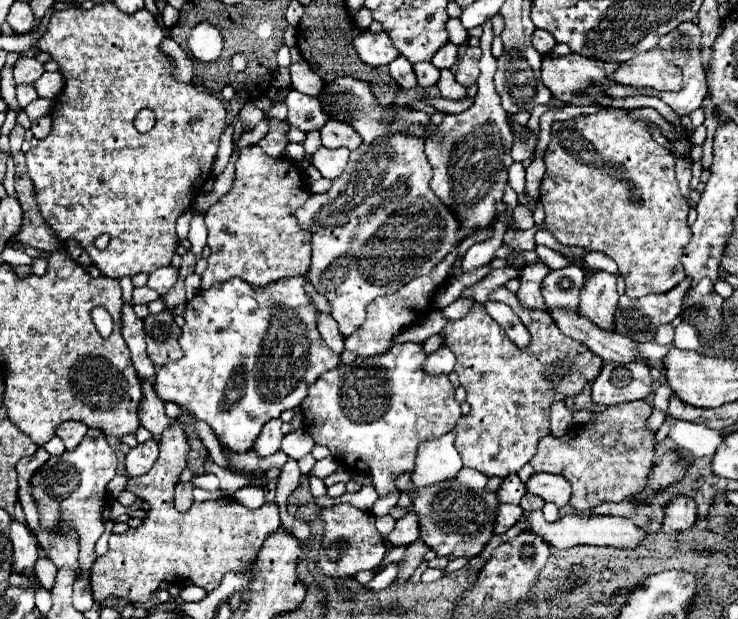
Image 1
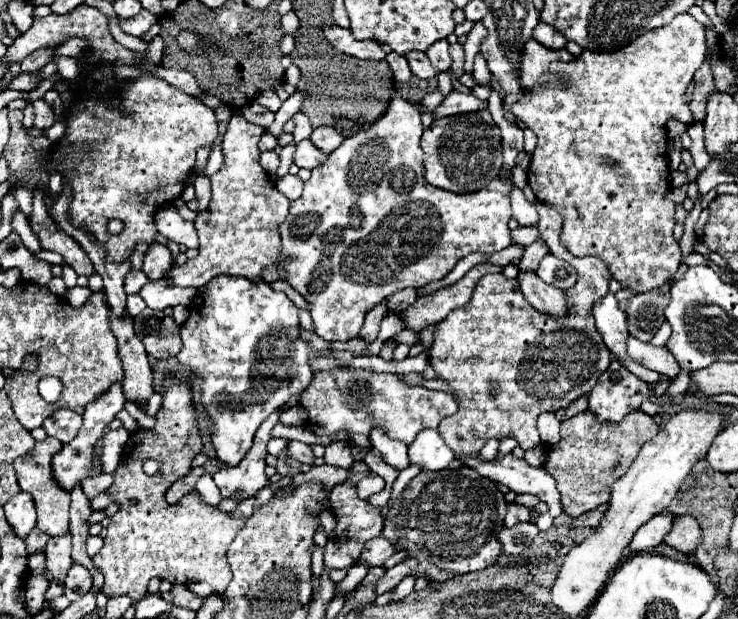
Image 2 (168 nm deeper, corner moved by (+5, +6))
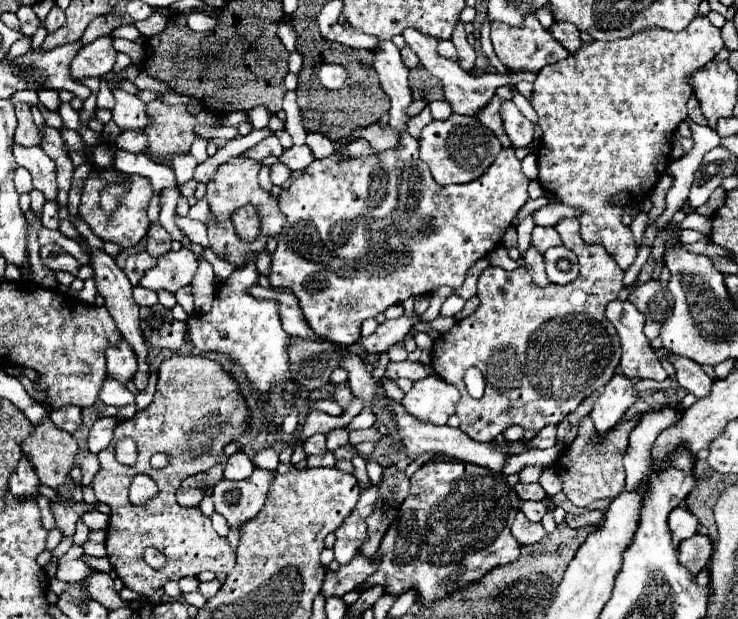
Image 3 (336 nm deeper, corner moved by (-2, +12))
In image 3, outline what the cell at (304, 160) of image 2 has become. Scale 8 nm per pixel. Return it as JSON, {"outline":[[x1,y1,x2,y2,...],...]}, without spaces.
{"outline":[[292,146,292,148,284,150,284,154,278,160,282,164,286,164,292,172,296,172,296,170,302,172,314,160,314,156,312,156,308,146]]}

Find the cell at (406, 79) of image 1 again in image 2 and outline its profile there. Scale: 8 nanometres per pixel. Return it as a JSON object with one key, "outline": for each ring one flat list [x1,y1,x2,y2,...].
{"outline":[[389,52,385,60,387,60,387,64,389,64,391,70,393,70,395,82,407,82,407,80,411,78,411,70,409,70,409,64,407,64,405,56,399,56,399,54,395,54,395,52]]}

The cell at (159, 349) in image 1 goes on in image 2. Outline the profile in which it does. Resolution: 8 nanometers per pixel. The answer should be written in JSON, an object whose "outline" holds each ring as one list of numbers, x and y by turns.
{"outline":[[145,308,139,316,133,318,133,324,137,338,145,344,149,356,157,360,169,360,179,354,181,350,179,326,171,316]]}

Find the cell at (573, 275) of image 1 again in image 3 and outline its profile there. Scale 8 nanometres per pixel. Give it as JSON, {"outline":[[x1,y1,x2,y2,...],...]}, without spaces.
{"outline":[[564,246,548,248,544,252,546,276,552,284,568,284,578,276,578,258]]}

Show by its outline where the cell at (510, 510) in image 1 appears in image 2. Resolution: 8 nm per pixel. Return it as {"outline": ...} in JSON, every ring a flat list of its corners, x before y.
{"outline":[[509,504,507,506,507,516,505,516,505,528,515,526,517,522,527,522,531,520,531,510,519,504]]}

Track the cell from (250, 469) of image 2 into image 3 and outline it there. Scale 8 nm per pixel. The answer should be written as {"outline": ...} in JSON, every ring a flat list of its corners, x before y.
{"outline":[[254,468,254,474,244,482,220,480,214,486,214,508,222,514,230,528,242,530,264,506,266,492,276,472]]}

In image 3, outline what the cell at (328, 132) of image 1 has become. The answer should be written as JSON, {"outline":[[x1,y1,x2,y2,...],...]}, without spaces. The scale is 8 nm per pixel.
{"outline":[[308,134,306,146,312,150,312,154,314,154,316,158,326,158,326,156,330,156,330,154,334,152,334,148,336,148,336,144,334,144,332,140,328,140,326,136,322,136,322,134]]}

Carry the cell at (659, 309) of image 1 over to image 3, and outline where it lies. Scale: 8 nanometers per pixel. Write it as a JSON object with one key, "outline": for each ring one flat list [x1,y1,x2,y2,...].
{"outline":[[650,280,630,292,628,300,646,316,644,334,648,340,654,340,662,324,670,318,674,300,668,292,668,284,662,280]]}

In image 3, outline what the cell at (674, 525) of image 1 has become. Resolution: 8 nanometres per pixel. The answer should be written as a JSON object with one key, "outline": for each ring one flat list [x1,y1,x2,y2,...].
{"outline":[[696,534,690,540,684,540,684,544,680,544,678,548,678,560,684,568,688,568,690,574,698,574,702,568,706,568,708,560,712,556,712,544,708,540,708,536]]}

